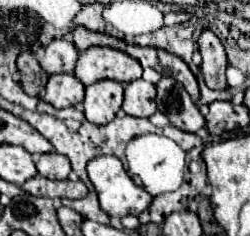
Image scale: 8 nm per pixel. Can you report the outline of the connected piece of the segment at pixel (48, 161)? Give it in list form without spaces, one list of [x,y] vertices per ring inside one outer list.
[[[55,152],[41,154],[35,166],[37,166],[37,172],[41,176],[51,178],[51,180],[65,180],[69,176],[69,172],[71,172],[69,158],[61,156],[61,154],[55,154]]]

